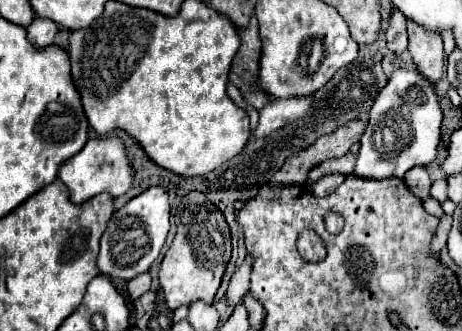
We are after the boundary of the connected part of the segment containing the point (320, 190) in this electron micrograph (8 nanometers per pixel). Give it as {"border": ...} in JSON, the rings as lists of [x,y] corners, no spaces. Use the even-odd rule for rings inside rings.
{"border":[[[330,173],[330,175],[320,177],[316,183],[310,183],[310,185],[308,185],[308,191],[310,191],[314,197],[326,197],[326,195],[330,195],[342,181],[344,181],[344,175]]]}

